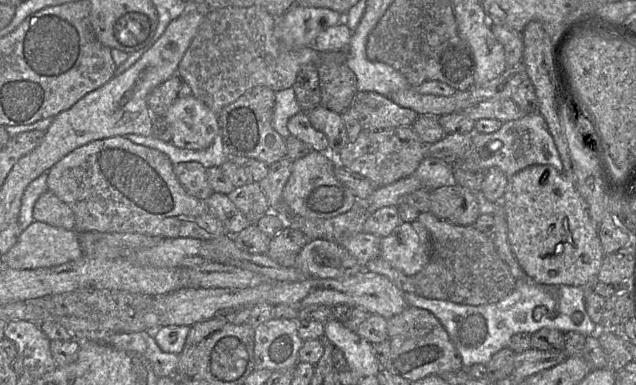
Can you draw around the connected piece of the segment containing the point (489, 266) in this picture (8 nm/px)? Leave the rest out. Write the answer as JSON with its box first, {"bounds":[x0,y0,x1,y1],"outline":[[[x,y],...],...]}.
{"bounds":[412,212,516,304],"outline":[[[422,212],[417,220],[426,228],[431,240],[431,255],[428,264],[412,276],[416,294],[427,299],[438,299],[458,304],[492,304],[508,296],[515,287],[516,278],[509,266],[499,257],[490,237],[478,231],[473,225],[461,226]]]}

